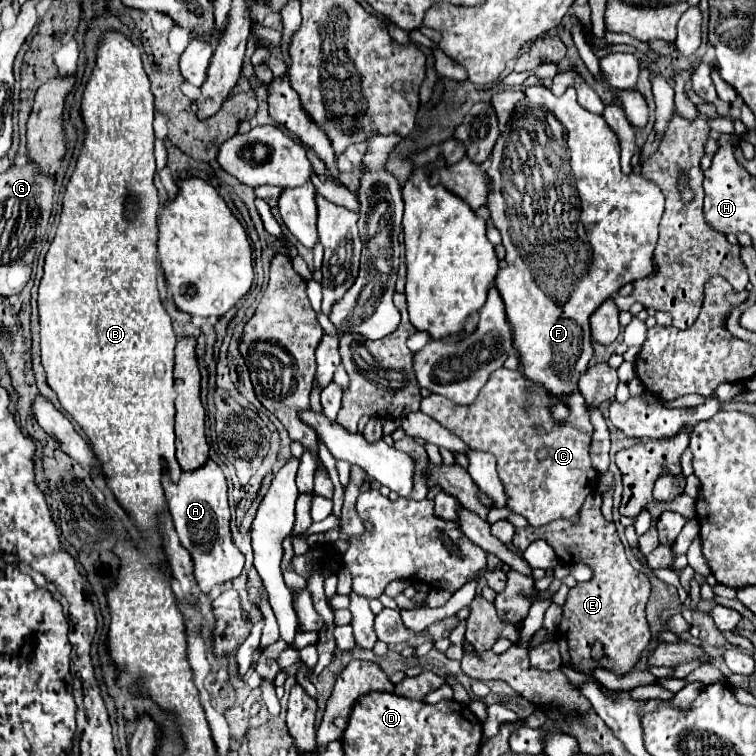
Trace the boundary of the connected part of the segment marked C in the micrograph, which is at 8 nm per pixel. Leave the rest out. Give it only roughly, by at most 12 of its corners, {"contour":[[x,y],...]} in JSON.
{"contour":[[520,370],[474,404],[420,412],[494,454],[508,508],[530,526],[576,520],[598,474],[578,390],[570,416]]}

